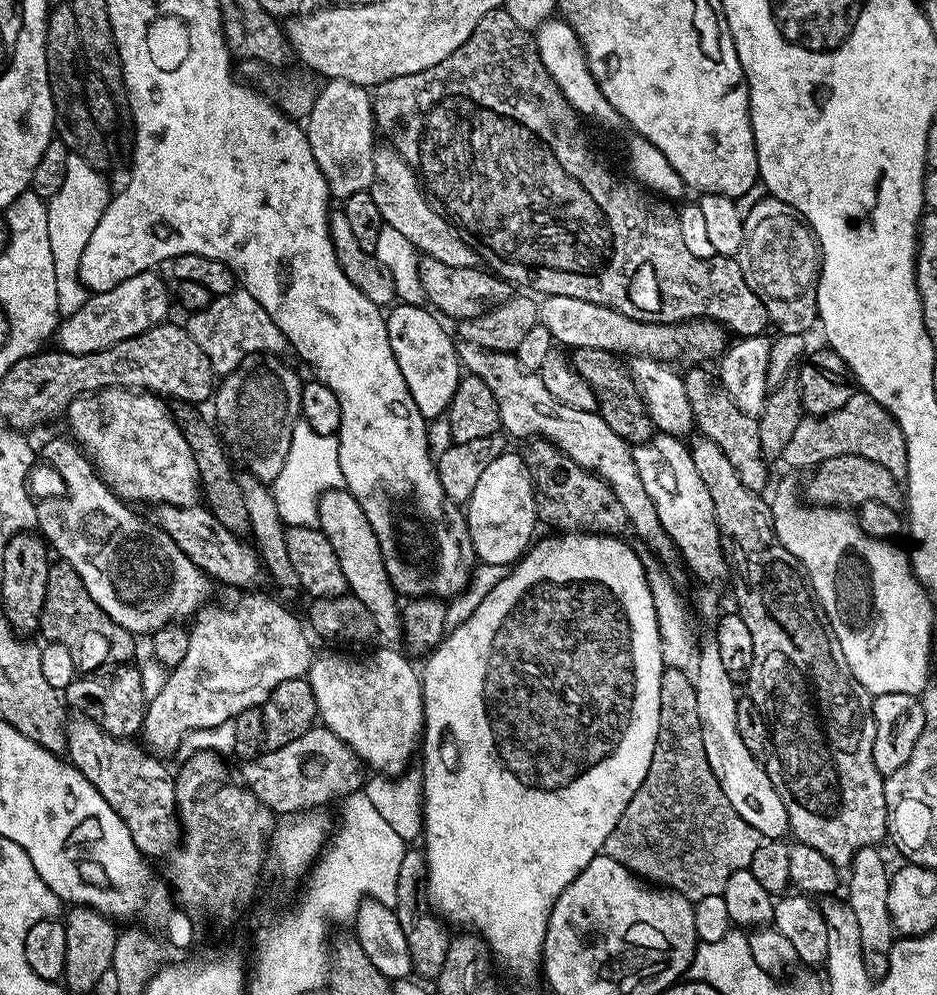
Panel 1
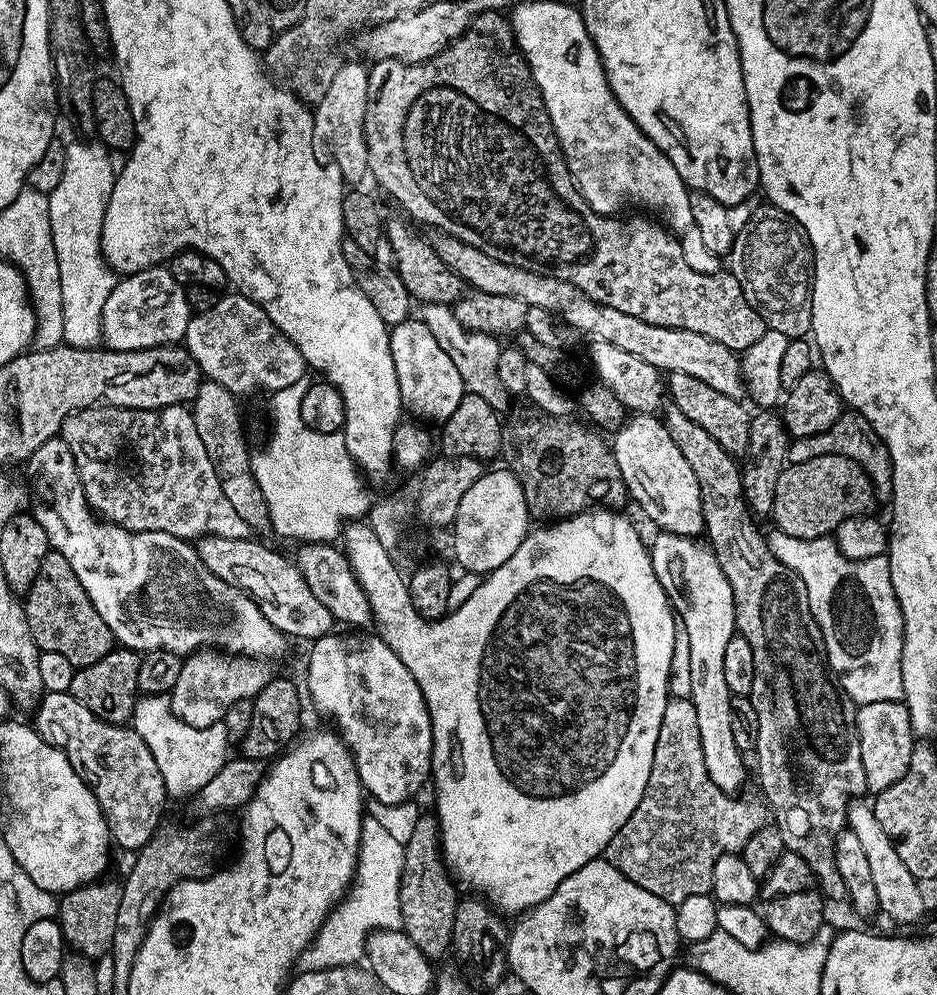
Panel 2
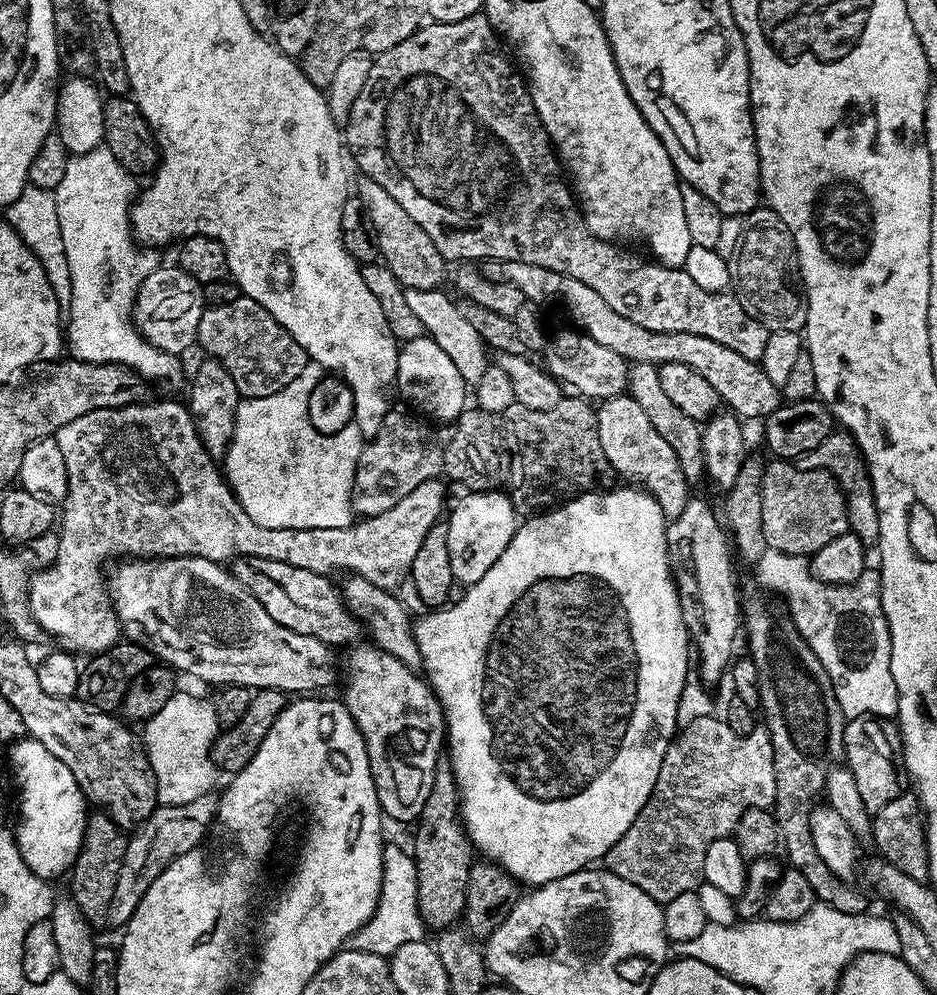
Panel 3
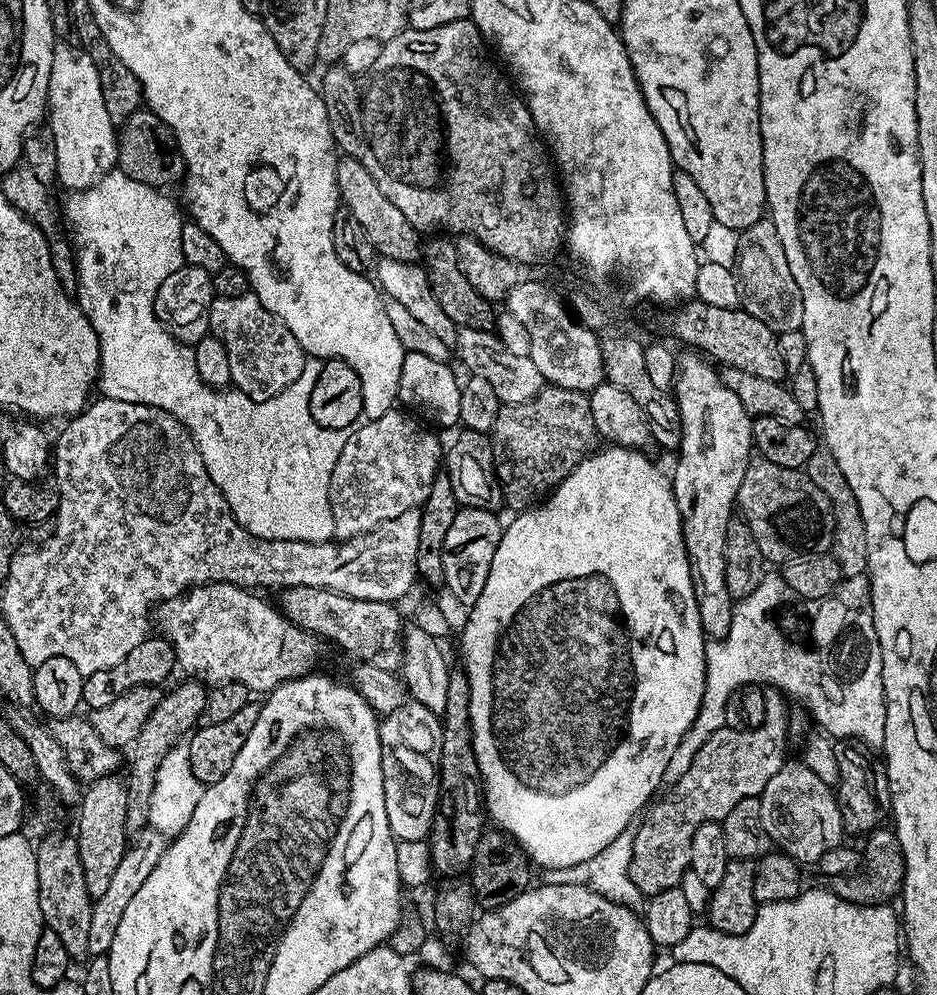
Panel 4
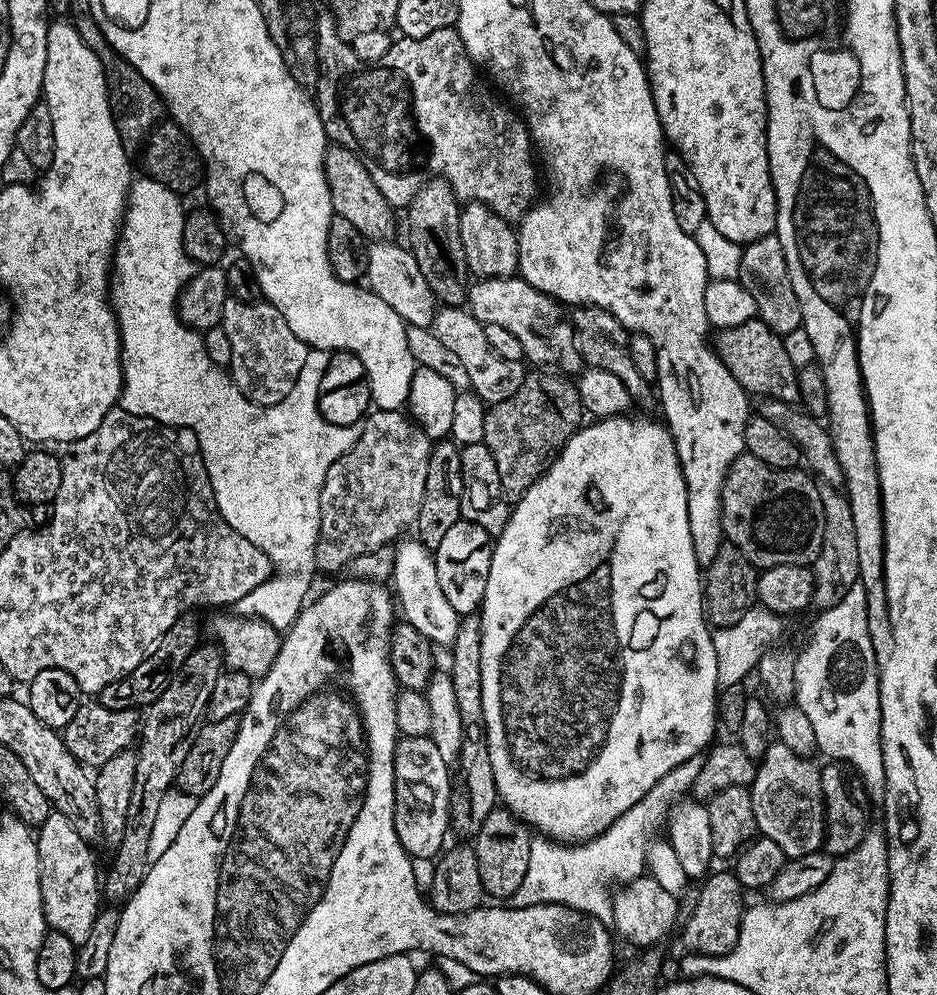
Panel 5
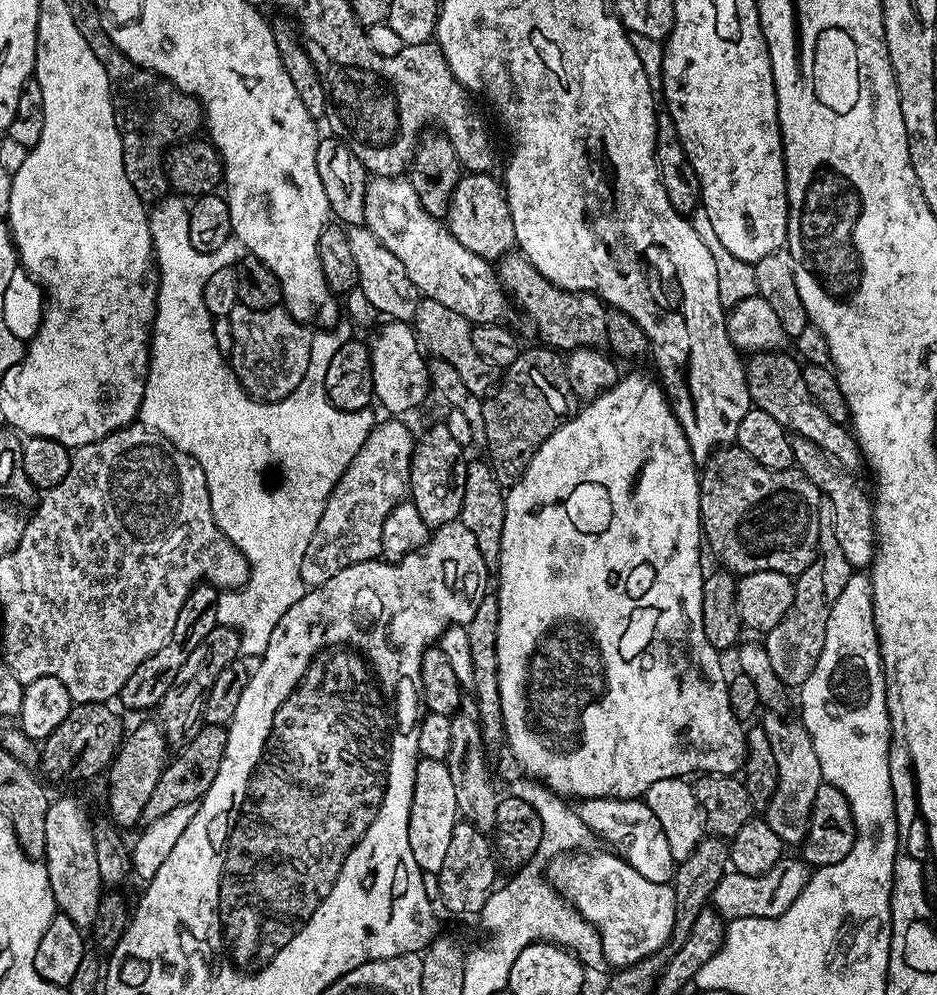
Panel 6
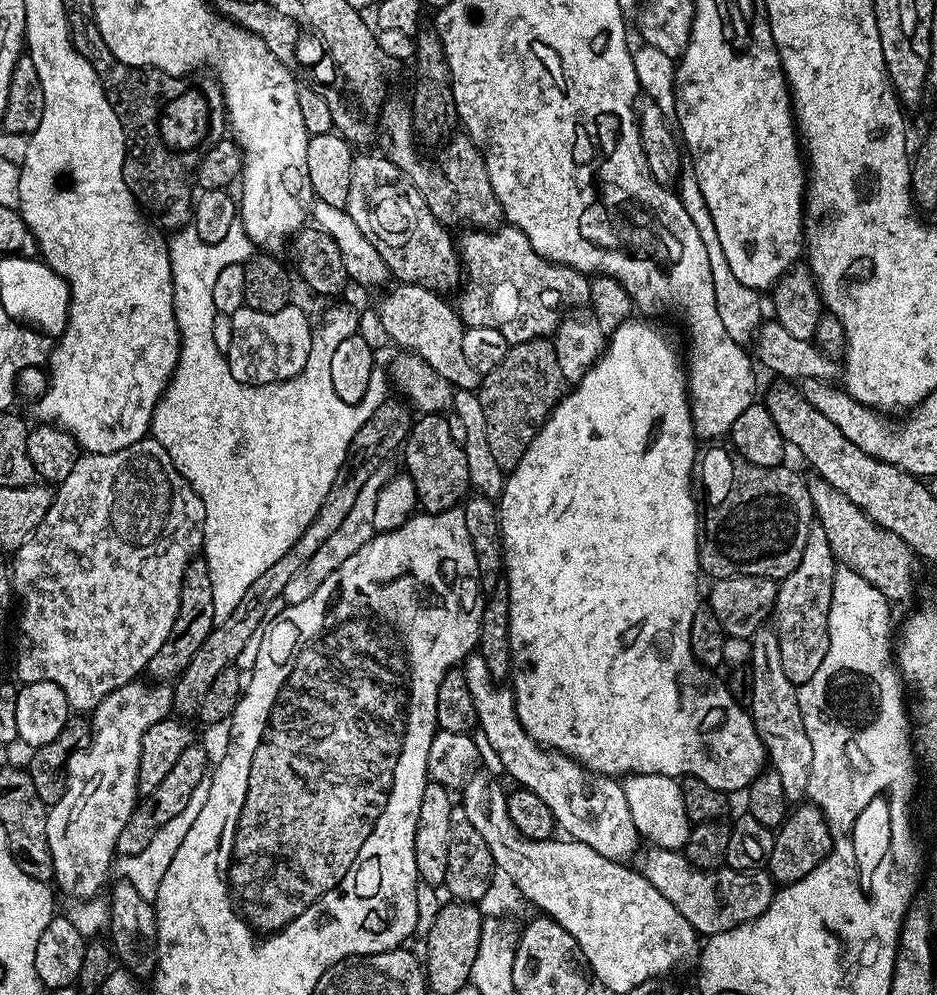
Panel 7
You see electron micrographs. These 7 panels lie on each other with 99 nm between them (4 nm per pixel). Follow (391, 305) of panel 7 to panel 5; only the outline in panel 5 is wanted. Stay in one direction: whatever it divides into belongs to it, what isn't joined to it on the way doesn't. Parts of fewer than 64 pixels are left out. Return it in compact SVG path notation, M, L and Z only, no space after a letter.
M444 306L437 311L432 320L432 333L462 361L466 369L466 378L471 391L476 393L485 405L491 406L498 402L506 402L510 394L518 394L518 386L522 386L526 375L526 364L523 359L511 361L504 358L486 338L484 325L479 324L472 313L464 306Z

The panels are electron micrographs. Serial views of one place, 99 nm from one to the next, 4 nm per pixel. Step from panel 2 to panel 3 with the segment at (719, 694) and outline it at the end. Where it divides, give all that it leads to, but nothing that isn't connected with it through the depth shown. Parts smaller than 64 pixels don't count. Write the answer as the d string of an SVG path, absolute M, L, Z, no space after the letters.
M689 498L682 514L678 514L667 525L668 530L668 564L672 568L672 580L676 583L676 593L680 599L680 609L684 625L688 631L688 639L694 649L694 656L700 659L698 675L705 685L716 684L720 675L733 661L732 647L736 644L736 635L742 632L742 599L736 593L736 580L732 577L733 553L722 529L719 515L712 513L712 508L704 500Z

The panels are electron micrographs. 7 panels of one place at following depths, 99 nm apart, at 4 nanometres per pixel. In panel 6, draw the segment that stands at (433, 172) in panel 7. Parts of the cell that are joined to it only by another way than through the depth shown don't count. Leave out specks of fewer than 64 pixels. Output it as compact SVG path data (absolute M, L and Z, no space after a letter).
M468 172L461 175L458 186L452 191L452 201L448 203L446 227L448 233L470 254L478 254L483 260L499 262L516 248L514 218L510 218L510 206L504 197L502 184L495 175L486 172Z

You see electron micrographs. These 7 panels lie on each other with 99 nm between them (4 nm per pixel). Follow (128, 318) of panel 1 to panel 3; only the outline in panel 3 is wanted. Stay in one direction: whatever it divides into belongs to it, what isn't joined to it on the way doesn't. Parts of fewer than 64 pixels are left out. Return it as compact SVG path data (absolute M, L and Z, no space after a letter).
M179 266L156 268L149 271L136 289L131 302L130 319L145 340L163 352L177 354L197 343L199 320L206 309L206 301L200 297L201 289L195 278Z

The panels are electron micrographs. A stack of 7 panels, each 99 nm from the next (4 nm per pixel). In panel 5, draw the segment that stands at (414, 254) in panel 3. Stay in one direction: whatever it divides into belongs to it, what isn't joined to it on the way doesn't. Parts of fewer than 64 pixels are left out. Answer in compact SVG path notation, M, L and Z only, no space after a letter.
M329 143L328 149L324 151L324 173L326 186L330 190L333 213L346 218L346 222L350 222L350 226L354 226L365 241L376 242L387 237L384 235L392 228L393 209L382 194L382 190L374 186L374 178L370 178L370 170L362 166L360 159L341 144Z

